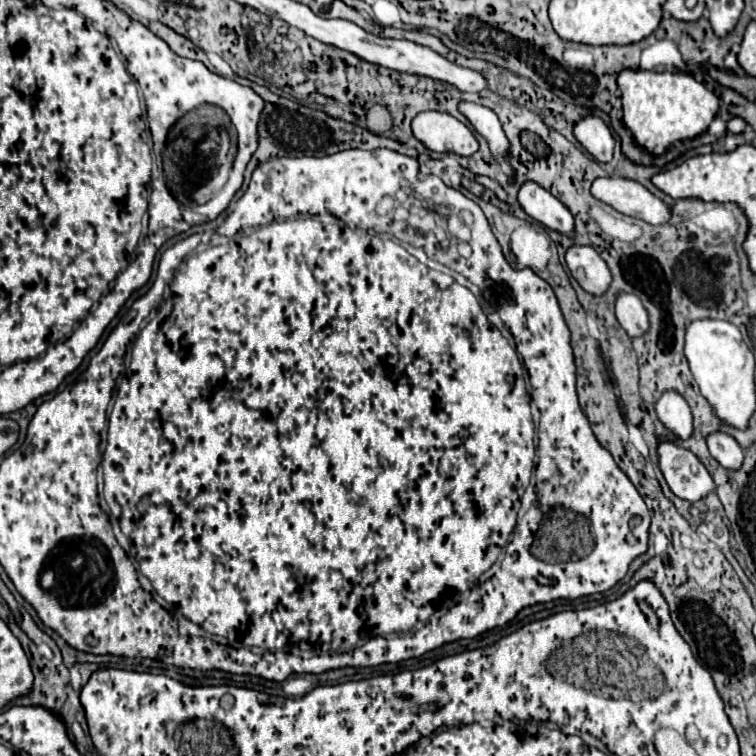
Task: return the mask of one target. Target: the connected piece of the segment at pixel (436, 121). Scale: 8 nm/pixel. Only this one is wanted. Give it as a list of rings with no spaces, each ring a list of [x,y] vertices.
[[[422,111],[412,119],[414,137],[434,153],[456,153],[470,157],[478,151],[472,131],[456,117],[440,111]]]

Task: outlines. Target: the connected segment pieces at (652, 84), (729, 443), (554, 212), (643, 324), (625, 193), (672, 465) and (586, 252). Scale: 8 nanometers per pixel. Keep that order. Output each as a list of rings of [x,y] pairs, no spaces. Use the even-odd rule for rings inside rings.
[[[624,69],[618,75],[618,87],[622,91],[622,121],[632,133],[634,143],[650,155],[662,155],[674,141],[692,139],[704,133],[718,111],[718,97],[698,83],[692,75],[672,75],[668,71],[632,71]]]
[[[712,433],[708,437],[708,449],[710,455],[724,467],[730,471],[738,471],[744,463],[744,451],[742,447],[736,443],[734,437],[726,435],[726,433]]]
[[[528,181],[520,187],[518,201],[522,209],[542,223],[546,229],[554,229],[566,237],[574,237],[574,217],[572,213],[546,189],[536,185],[534,181]]]
[[[632,293],[616,295],[616,317],[630,339],[640,337],[648,331],[648,311]]]
[[[616,175],[600,177],[594,179],[590,193],[618,213],[642,219],[650,225],[662,225],[670,219],[670,207],[654,197],[644,185],[632,179]]]
[[[662,441],[658,447],[660,469],[672,493],[686,501],[700,501],[714,491],[714,481],[706,467],[696,455],[674,445],[672,441]]]
[[[574,245],[566,253],[566,265],[578,285],[590,295],[604,295],[612,283],[612,273],[592,247]]]

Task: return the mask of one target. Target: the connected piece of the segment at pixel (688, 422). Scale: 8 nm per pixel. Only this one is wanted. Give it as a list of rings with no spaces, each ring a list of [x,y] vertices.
[[[666,391],[656,403],[658,419],[670,429],[678,439],[688,439],[692,435],[692,413],[682,395],[676,391]]]

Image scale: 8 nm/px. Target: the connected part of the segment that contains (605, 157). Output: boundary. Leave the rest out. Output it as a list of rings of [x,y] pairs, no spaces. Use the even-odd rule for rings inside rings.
[[[584,117],[582,121],[576,123],[574,135],[580,141],[580,145],[596,159],[602,163],[608,163],[612,159],[612,149],[614,149],[614,139],[610,135],[610,129],[606,123],[598,117]]]

